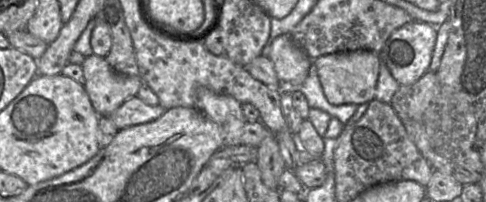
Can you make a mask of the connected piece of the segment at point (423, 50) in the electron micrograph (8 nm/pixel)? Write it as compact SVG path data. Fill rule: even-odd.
M411 21L390 35L379 56L400 85L411 85L429 71L436 38L435 26Z

